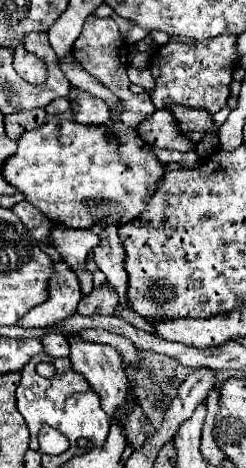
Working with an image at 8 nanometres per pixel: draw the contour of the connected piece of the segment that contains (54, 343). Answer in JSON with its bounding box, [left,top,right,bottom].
[42,333,70,357]

